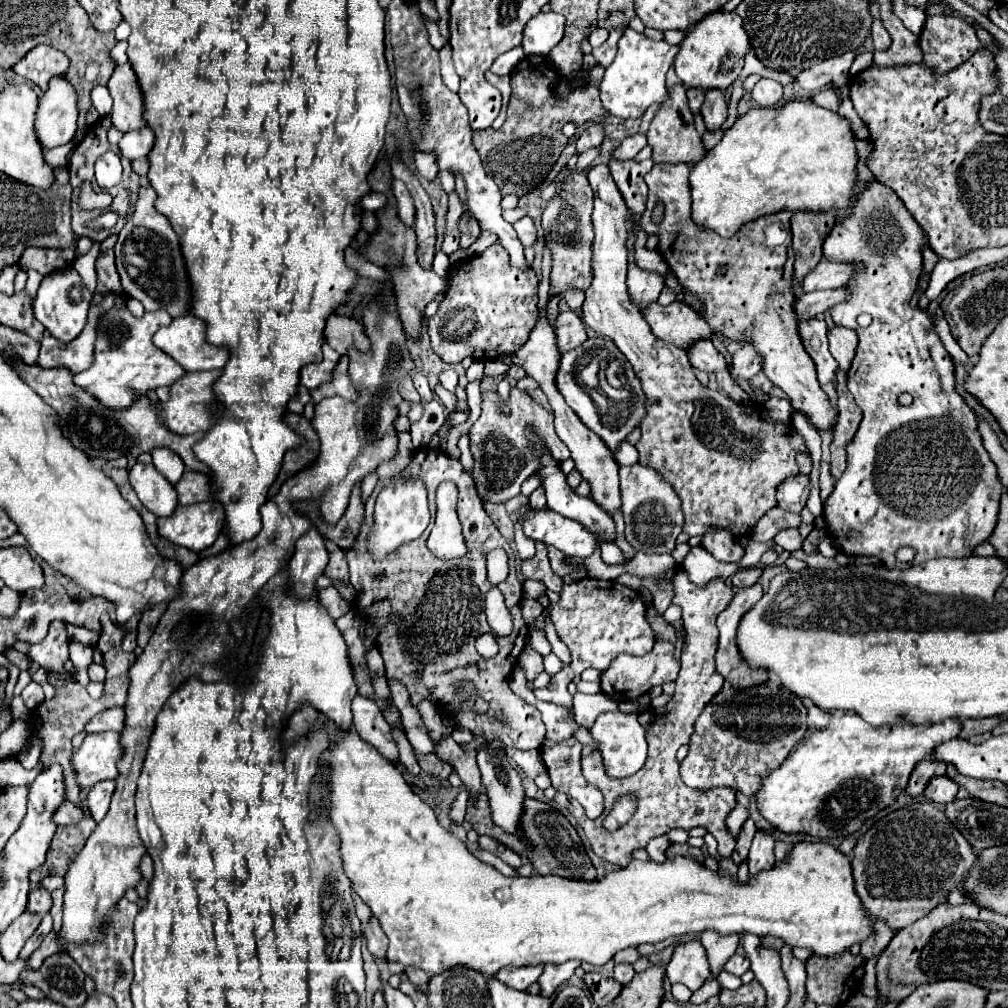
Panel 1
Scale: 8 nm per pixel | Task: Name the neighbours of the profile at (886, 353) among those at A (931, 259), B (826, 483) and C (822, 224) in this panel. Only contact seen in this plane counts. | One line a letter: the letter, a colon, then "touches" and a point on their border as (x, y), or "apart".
A: touches (921, 258)
B: touches (829, 492)
C: touches (825, 237)

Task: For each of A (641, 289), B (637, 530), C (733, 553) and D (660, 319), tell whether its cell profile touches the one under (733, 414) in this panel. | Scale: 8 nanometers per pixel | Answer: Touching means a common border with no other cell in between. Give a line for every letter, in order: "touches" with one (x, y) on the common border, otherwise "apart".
A: touches (626, 281)
B: touches (672, 489)
C: touches (721, 527)
D: touches (658, 336)

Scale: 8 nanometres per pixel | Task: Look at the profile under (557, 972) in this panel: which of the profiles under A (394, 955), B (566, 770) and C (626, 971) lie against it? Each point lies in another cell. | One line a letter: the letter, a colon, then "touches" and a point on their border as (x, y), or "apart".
A: touches (564, 962)
B: apart
C: apart

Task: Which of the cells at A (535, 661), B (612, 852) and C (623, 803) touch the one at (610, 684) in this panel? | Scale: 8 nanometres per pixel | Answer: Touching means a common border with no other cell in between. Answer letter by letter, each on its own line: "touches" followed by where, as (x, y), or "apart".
A: apart
B: touches (678, 671)
C: apart

